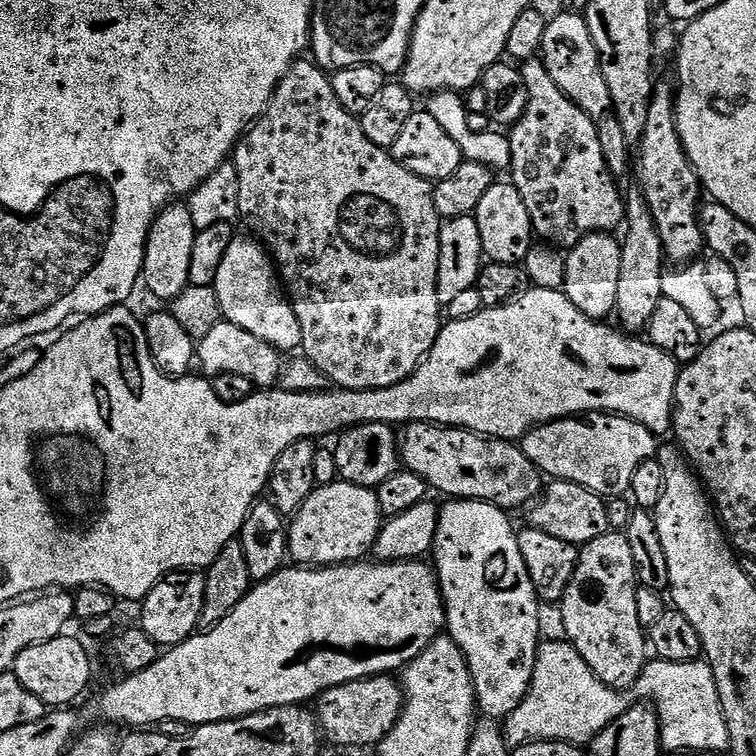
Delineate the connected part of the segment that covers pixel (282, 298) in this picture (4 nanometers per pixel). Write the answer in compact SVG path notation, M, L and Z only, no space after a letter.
M236 234L230 242L213 284L222 315L282 354L297 351L302 344L302 332L292 303L283 290L277 266L262 242L243 235Z

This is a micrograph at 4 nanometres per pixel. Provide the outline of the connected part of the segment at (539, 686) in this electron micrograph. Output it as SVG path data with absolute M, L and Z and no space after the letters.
M545 639L536 653L532 684L526 698L506 721L506 739L509 745L519 746L533 740L557 740L577 746L587 745L610 722L618 719L625 710L625 693L606 686L586 666L582 654L574 650L567 639Z

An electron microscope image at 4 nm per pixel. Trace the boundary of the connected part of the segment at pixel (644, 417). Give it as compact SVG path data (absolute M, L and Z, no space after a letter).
M532 287L529 292L522 294L512 304L498 306L497 308L484 308L478 314L461 320L448 320L441 327L438 338L430 350L430 354L402 382L394 386L386 386L378 390L327 390L312 392L312 434L310 441L319 441L323 436L335 437L341 432L347 432L350 428L357 428L360 424L391 424L393 426L407 426L409 424L443 424L446 428L464 428L468 432L475 432L478 436L490 436L493 440L519 441L531 428L537 428L539 424L549 424L552 420L563 420L569 416L591 414L593 412L606 412L618 416L630 418L636 424L646 426L658 438L669 435L674 424L674 405L676 402L676 377L678 365L670 354L658 350L658 346L648 343L647 339L637 338L632 334L625 334L619 327L608 322L597 322L586 318L570 298L562 290L546 290L545 288Z

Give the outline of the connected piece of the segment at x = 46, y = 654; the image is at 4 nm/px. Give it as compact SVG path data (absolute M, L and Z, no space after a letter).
M63 634L44 643L32 645L20 653L14 662L13 673L24 688L37 695L43 703L52 708L71 705L88 686L92 666L87 650L70 634Z

